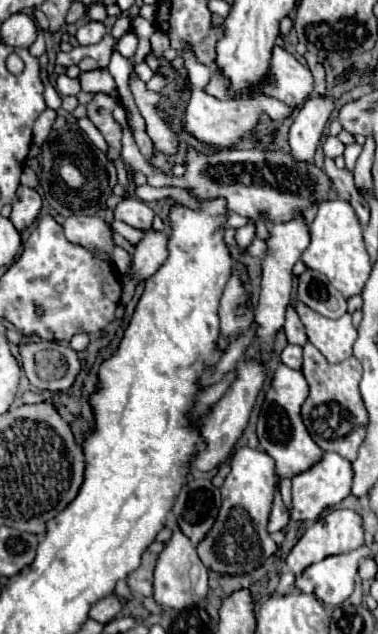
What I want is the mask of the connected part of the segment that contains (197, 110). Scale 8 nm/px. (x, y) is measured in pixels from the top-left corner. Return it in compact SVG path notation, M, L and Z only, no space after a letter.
M184 44L180 50L168 50L166 52L166 58L172 60L174 56L180 56L184 60L190 82L192 82L192 96L190 96L190 102L188 102L188 108L186 108L184 126L198 140L202 140L210 146L228 148L234 142L238 142L240 138L246 138L248 132L254 128L260 112L270 114L270 118L274 120L276 126L280 126L284 122L284 118L288 118L292 114L292 110L286 104L282 104L282 102L278 102L276 98L270 98L270 96L258 96L258 98L252 98L252 100L218 100L218 98L214 98L212 94L206 92L206 86L208 86L208 80L210 80L210 68L196 60L192 46Z

